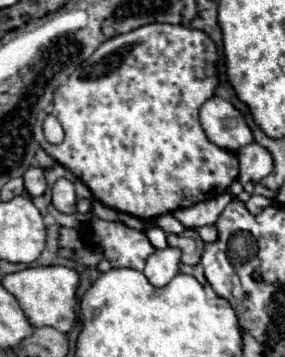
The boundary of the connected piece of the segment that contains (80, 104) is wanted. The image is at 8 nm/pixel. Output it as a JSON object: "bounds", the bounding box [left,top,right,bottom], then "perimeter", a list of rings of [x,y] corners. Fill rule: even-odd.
{"bounds":[33,23,239,219],"perimeter":[[[149,23],[149,25],[143,25],[135,31],[129,31],[129,33],[123,33],[123,35],[117,35],[117,37],[111,37],[107,39],[87,61],[83,61],[73,73],[71,77],[67,79],[65,85],[61,85],[57,91],[55,91],[55,97],[53,97],[53,111],[51,115],[55,115],[59,119],[59,123],[63,125],[63,131],[65,131],[65,139],[61,145],[51,145],[45,137],[43,137],[43,121],[47,117],[45,111],[39,113],[37,117],[37,123],[35,123],[35,131],[33,131],[33,137],[35,141],[45,149],[47,155],[51,155],[57,163],[61,163],[65,169],[69,169],[75,177],[79,177],[93,193],[93,197],[97,201],[101,201],[103,205],[107,207],[113,207],[121,213],[129,213],[133,217],[139,217],[139,219],[153,219],[153,217],[159,217],[159,215],[165,215],[165,213],[173,213],[175,209],[183,209],[183,207],[191,207],[199,201],[205,201],[205,199],[211,199],[213,193],[219,193],[219,191],[227,191],[227,187],[237,179],[239,175],[239,159],[233,151],[227,151],[223,147],[217,147],[215,143],[211,143],[199,123],[199,109],[203,107],[205,101],[209,101],[213,95],[215,95],[215,89],[219,87],[219,77],[217,77],[217,47],[215,43],[199,29],[187,29],[183,25],[169,25],[169,23]]]}

